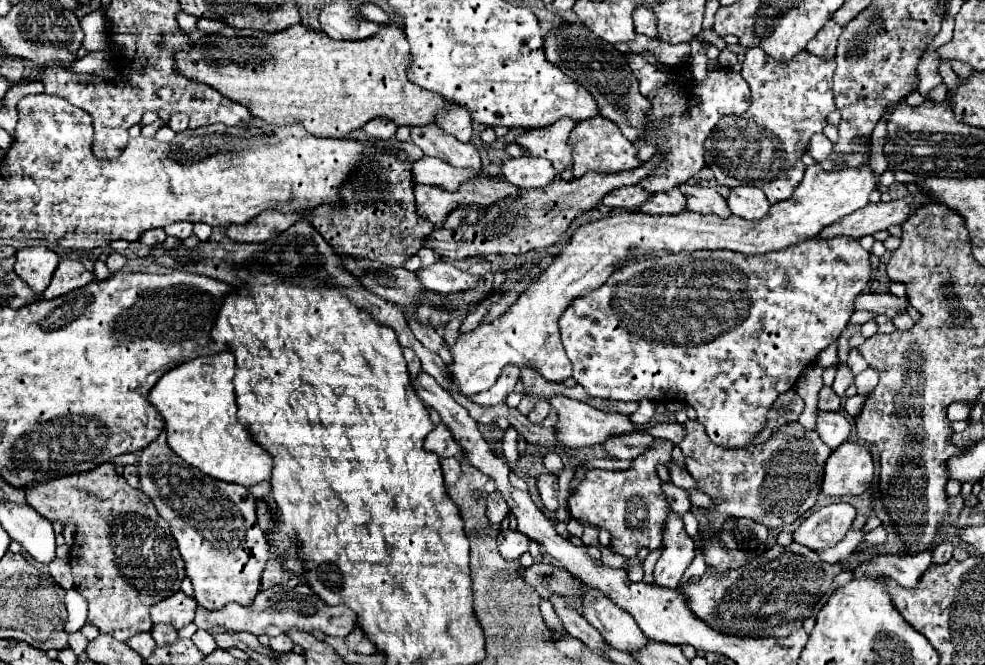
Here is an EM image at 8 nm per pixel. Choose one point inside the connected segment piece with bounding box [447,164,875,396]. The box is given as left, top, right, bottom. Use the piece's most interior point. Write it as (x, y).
(527, 334)

